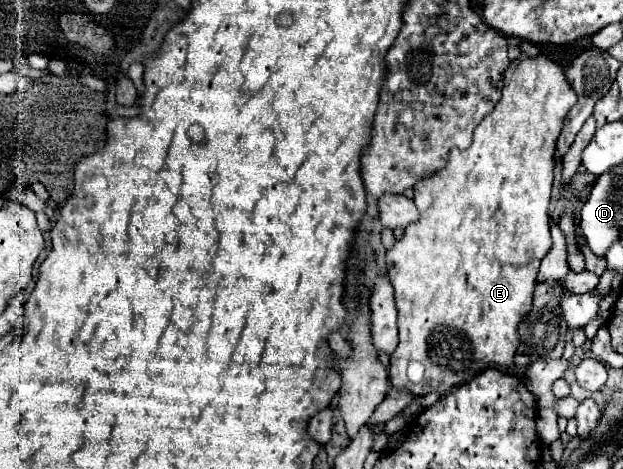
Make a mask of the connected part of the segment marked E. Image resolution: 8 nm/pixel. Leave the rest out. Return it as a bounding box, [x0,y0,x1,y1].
[386,50,576,396]

